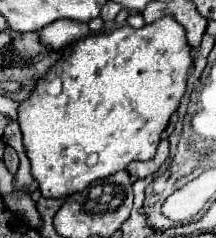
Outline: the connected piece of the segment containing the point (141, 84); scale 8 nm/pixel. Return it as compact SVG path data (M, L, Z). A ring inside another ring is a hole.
M170 16L166 20L156 20L150 26L142 26L140 30L122 26L106 34L90 34L70 44L70 48L64 48L56 64L38 80L32 96L18 106L22 144L40 194L54 200L68 198L88 188L94 180L126 170L132 160L150 160L160 142L160 134L166 130L170 116L180 104L190 68L192 58L186 34ZM56 78L62 80L62 90L50 94L48 86Z

